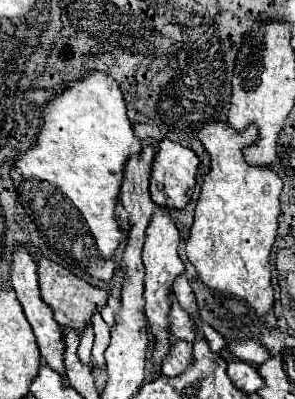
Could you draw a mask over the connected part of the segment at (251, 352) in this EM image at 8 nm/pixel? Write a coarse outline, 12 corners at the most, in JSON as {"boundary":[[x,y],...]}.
{"boundary":[[242,340],[228,344],[244,362],[260,366],[272,352],[260,342]]}

